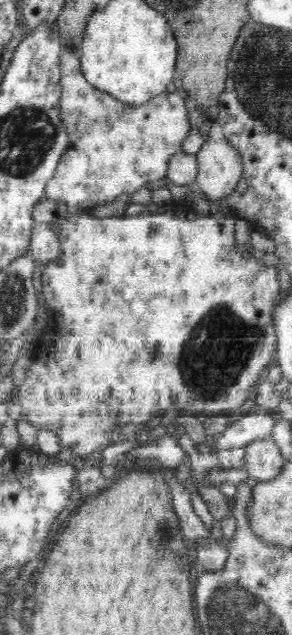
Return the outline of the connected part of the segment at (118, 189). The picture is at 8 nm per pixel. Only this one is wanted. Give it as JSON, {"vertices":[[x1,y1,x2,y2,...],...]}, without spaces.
{"vertices":[[75,42,63,45,60,71,60,118,67,128,69,141,53,177,48,181,45,199,67,203,68,207,95,208,107,201,110,203,111,199,122,193,135,193,147,181,167,177,168,161,181,151,190,132,188,108,183,97,176,92,164,92,138,106,127,105,115,99,85,79,80,66,79,46]]}

